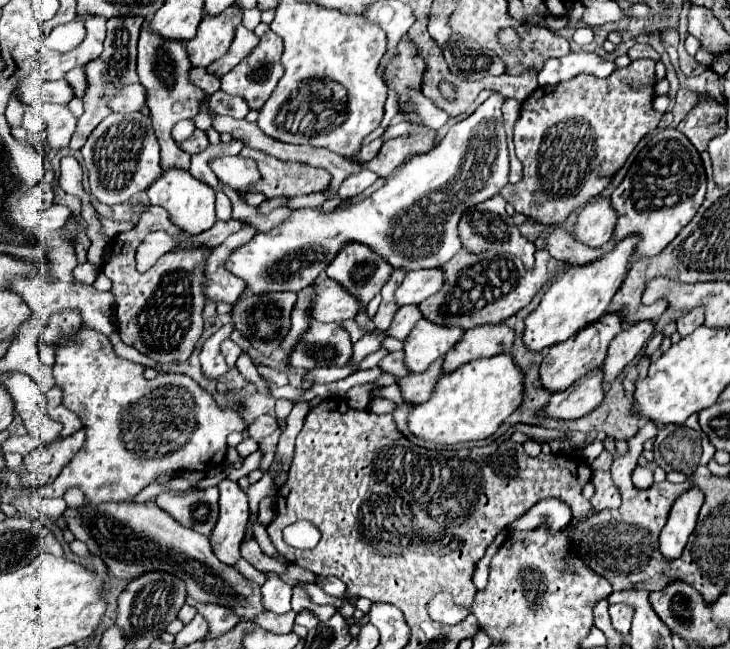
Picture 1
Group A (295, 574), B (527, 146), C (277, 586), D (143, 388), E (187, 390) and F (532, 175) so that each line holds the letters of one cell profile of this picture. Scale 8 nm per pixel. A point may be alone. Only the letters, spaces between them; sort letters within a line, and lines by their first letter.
A
B F
C
D E

